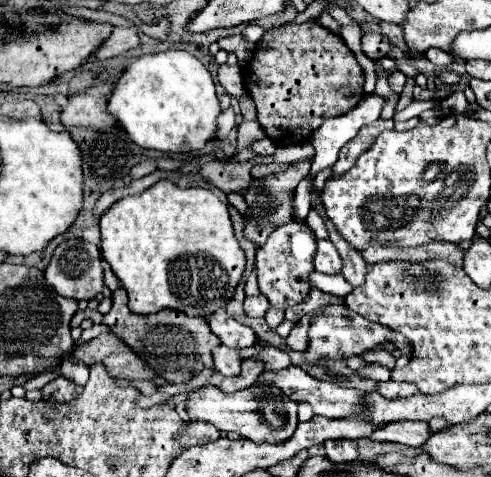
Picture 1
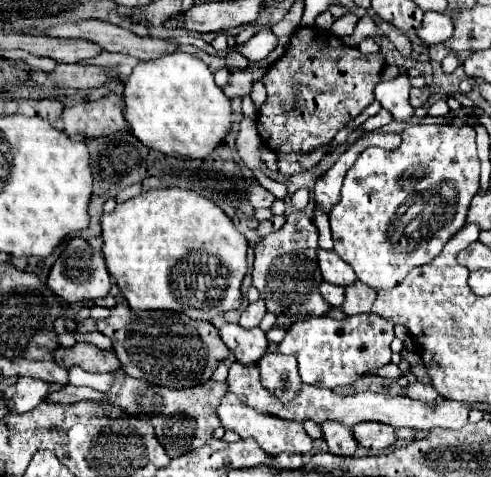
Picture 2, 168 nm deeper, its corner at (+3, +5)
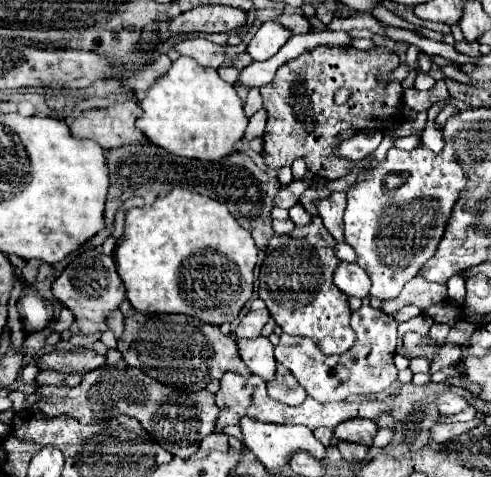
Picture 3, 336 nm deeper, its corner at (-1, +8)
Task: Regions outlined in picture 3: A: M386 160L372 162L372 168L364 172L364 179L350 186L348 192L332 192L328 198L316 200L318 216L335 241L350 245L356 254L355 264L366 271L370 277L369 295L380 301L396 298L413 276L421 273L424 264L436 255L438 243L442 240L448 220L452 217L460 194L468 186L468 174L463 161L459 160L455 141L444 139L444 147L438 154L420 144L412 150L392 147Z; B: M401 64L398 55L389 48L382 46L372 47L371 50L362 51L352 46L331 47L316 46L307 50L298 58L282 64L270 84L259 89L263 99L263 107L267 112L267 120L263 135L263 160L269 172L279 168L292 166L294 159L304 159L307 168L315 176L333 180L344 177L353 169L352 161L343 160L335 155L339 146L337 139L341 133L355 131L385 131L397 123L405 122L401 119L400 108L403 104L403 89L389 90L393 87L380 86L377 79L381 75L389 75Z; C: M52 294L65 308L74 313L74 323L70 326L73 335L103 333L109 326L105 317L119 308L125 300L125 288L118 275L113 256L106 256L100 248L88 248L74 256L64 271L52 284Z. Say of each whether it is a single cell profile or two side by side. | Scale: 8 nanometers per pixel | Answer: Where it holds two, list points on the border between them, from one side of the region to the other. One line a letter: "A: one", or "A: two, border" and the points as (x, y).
A: two, border (347, 192), (346, 204), (342, 214), (344, 240)
B: one
C: one

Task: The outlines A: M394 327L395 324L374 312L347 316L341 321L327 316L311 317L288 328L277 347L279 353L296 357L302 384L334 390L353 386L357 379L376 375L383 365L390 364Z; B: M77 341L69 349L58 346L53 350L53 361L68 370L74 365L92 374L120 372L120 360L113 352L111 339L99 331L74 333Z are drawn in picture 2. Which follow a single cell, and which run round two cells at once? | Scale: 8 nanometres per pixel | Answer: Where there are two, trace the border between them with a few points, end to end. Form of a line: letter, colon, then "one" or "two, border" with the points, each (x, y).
A: one
B: two, border (77, 342), (88, 341), (104, 350), (112, 352)

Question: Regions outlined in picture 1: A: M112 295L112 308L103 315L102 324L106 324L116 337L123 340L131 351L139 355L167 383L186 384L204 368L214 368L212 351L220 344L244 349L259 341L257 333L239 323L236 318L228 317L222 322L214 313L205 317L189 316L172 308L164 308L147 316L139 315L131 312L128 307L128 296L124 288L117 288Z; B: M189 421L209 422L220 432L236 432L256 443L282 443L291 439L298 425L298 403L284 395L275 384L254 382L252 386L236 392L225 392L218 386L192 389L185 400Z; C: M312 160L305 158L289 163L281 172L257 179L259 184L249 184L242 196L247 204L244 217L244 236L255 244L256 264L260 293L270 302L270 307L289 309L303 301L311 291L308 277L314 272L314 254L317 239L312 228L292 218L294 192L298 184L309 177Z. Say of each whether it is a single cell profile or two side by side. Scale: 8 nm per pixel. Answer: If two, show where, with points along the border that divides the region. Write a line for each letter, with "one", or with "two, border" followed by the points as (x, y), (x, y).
A: two, border (204, 317), (208, 328), (221, 343)
B: one
C: two, border (292, 218), (286, 223), (279, 225), (262, 244), (256, 247)

